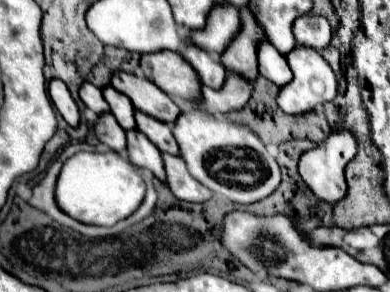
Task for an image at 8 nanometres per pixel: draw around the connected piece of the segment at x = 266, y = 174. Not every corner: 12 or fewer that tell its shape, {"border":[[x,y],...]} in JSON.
{"border":[[194,107],[172,133],[190,175],[234,203],[280,185],[248,127]]}

